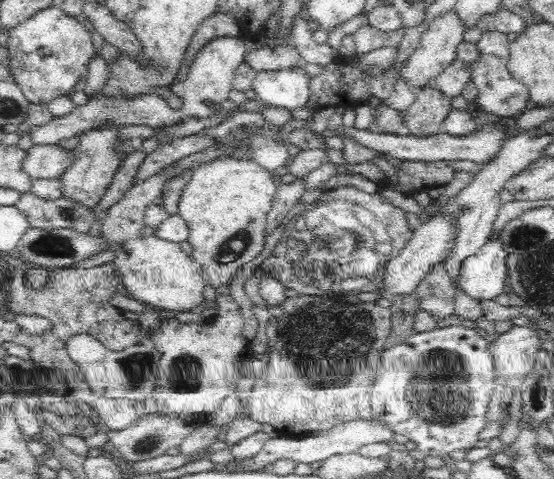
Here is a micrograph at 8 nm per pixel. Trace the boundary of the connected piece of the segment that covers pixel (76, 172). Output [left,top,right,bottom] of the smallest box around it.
[60,126,122,207]

